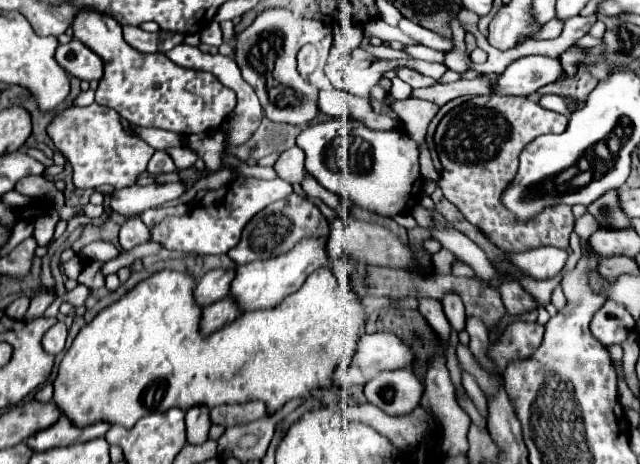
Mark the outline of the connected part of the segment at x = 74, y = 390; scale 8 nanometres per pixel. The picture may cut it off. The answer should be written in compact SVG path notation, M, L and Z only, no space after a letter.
M162 269L162 271L154 273L152 277L140 281L124 297L120 297L116 303L112 303L106 309L102 309L90 323L86 323L80 329L80 333L76 335L72 347L68 349L68 353L64 355L64 359L62 359L60 367L58 367L58 377L54 381L54 401L60 407L60 411L68 419L76 419L74 423L78 423L78 427L88 425L88 423L98 421L98 419L106 419L108 423L118 423L118 425L124 425L124 427L132 427L144 415L148 415L148 413L164 413L170 407L180 407L182 411L188 411L190 407L196 407L196 405L204 405L204 407L212 409L212 407L218 407L218 405L240 405L240 403L250 403L250 401L262 401L266 405L266 413L274 415L290 399L304 397L304 395L312 393L314 389L332 387L332 375L336 373L336 369L354 365L356 343L358 343L358 339L362 335L362 327L366 325L366 311L364 311L364 307L362 307L362 303L360 303L360 299L356 295L350 295L348 299L342 299L338 281L336 281L334 275L330 275L330 271L314 271L314 275L310 275L306 279L304 287L298 289L294 295L288 295L280 305L270 307L270 309L248 311L248 313L240 315L234 323L214 331L212 335L204 335L200 331L202 307L196 303L194 287L196 287L196 279L190 273L186 273L186 271L180 273L180 271L174 271L174 269Z

